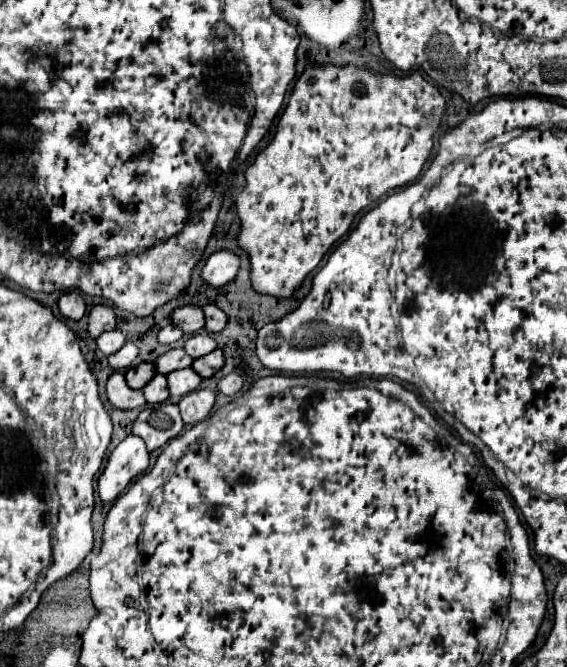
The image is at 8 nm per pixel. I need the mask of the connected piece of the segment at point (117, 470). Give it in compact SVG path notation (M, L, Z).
M125 437L109 455L103 475L99 477L99 497L109 503L115 501L127 485L145 473L149 467L149 451L141 437Z

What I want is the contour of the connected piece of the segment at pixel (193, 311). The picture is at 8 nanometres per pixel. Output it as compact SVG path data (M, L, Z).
M185 305L173 311L173 325L177 325L183 333L193 335L199 333L205 327L205 317L201 307L197 305Z

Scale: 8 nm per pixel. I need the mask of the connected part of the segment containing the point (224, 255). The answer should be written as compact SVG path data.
M217 251L213 253L203 271L201 271L201 277L207 285L213 285L213 287L223 287L227 285L229 281L235 279L237 271L239 271L239 265L241 265L241 257L235 253L235 251Z

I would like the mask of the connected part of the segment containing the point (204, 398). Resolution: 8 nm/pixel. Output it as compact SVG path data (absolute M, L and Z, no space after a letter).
M201 389L201 391L193 391L187 393L181 401L179 401L179 409L181 409L181 417L187 425L195 425L199 421L203 421L211 407L215 403L215 393L209 389Z

